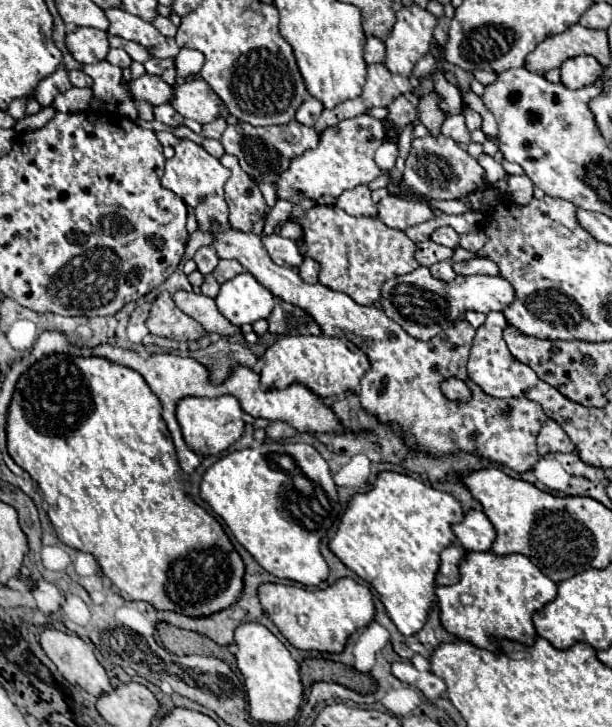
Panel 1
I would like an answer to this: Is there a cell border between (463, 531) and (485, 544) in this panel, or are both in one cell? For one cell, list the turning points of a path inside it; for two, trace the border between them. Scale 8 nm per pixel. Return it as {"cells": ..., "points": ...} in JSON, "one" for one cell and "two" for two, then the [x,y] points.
{"cells":"one","points":[[477,547]]}

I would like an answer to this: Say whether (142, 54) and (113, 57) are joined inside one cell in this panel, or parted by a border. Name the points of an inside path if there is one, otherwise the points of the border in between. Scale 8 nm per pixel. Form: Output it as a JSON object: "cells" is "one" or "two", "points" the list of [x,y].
{"cells":"two","points":[[110,46],[124,49],[134,62]]}

